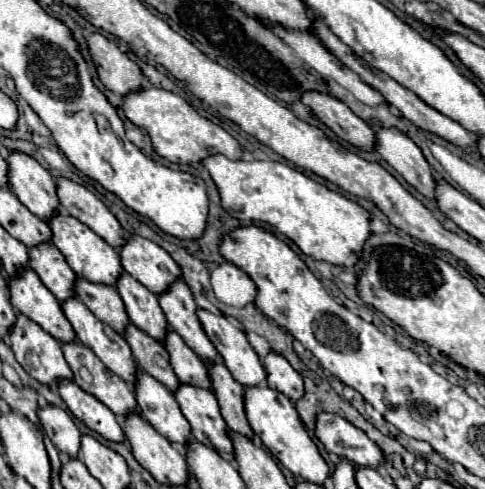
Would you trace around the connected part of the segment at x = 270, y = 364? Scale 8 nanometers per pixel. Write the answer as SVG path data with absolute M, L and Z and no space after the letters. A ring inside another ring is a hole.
M268 353L264 357L264 369L268 371L268 387L274 391L280 391L290 401L304 397L304 381L302 375L296 373L290 363L276 353Z

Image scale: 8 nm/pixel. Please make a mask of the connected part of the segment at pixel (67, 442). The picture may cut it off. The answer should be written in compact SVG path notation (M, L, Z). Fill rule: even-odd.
M46 405L44 409L38 409L40 415L40 423L46 431L46 435L50 437L50 441L54 443L54 447L70 457L76 459L80 453L80 431L76 427L76 423L72 421L72 417L54 405Z

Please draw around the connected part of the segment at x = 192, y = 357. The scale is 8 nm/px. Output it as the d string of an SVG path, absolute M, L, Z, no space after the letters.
M168 331L166 335L166 351L170 353L170 363L180 383L188 383L194 387L204 387L212 391L212 381L208 375L208 367L198 359L198 355L182 341L176 331Z

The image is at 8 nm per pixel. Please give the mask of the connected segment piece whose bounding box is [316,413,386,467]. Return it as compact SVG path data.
M320 413L316 419L316 437L322 441L328 453L334 453L360 467L384 465L384 451L366 437L364 431L348 423L340 415Z

